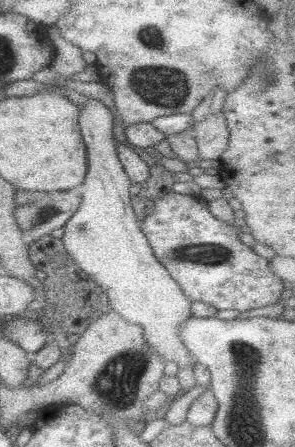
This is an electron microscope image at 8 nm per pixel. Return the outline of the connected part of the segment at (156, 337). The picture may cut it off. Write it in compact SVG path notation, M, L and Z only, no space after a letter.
M93 98L80 113L79 127L88 150L88 170L83 184L77 187L81 192L81 206L63 226L63 245L79 267L105 289L107 307L143 327L145 341L165 362L177 361L179 368L194 365L196 358L187 351L181 338L181 325L192 316L192 300L155 257L139 227L130 200L132 182L117 154L113 114L105 104Z

